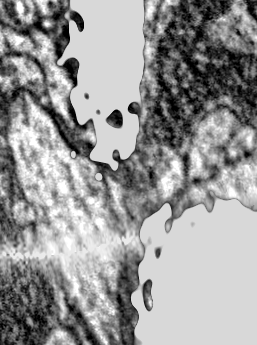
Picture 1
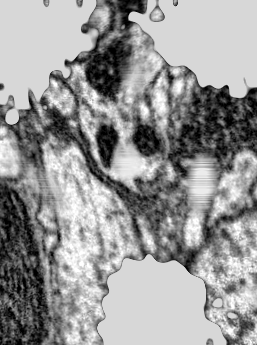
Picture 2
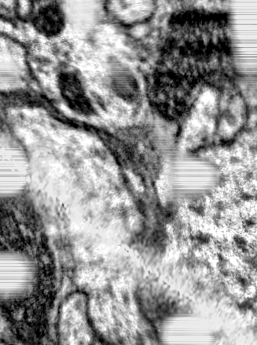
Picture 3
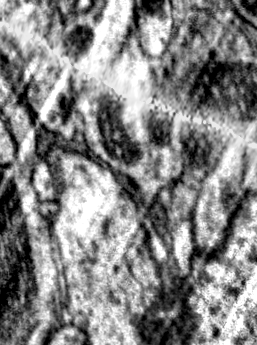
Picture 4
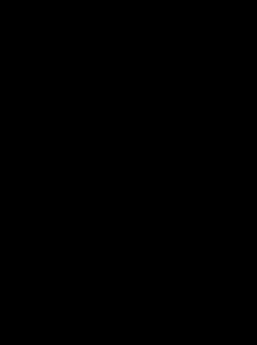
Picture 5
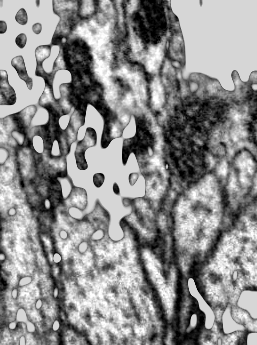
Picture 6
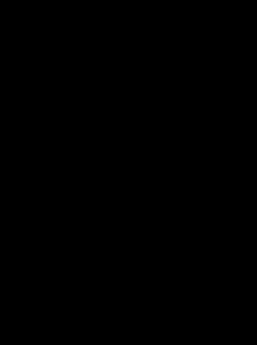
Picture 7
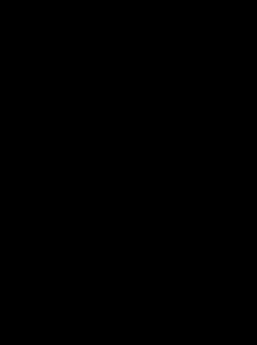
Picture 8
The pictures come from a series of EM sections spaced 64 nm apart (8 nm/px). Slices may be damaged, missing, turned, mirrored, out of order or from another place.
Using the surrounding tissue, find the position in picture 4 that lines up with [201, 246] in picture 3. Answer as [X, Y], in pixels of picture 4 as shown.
[217, 297]

